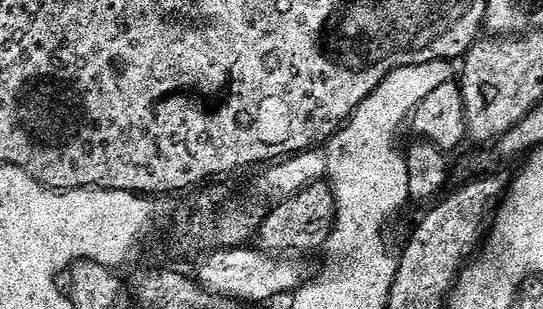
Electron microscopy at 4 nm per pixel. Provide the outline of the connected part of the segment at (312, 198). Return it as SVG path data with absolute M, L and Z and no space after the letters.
M328 181L313 183L291 198L276 201L271 208L257 231L257 242L262 249L275 256L300 256L326 247L335 220L334 194Z

